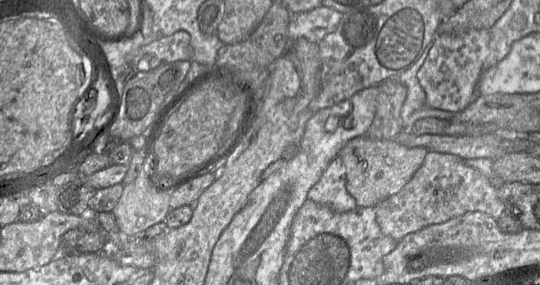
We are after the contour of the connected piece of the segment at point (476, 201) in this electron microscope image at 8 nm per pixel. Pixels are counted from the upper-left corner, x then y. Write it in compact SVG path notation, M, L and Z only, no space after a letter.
M436 151L427 152L421 167L399 192L387 197L374 207L376 221L381 231L396 241L426 226L444 223L451 218L461 216L468 212L483 212L496 220L505 212L505 205L499 199L496 187L491 184L486 176L467 165L460 157Z

